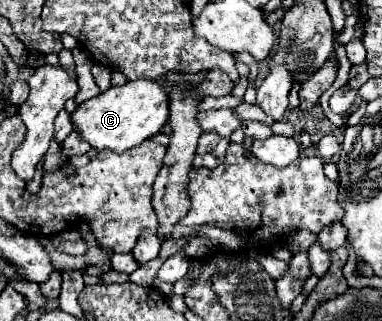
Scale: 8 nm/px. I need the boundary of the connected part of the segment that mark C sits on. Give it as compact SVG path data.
M135 80L123 86L111 86L107 92L87 100L77 106L73 116L73 128L85 138L93 148L111 148L115 152L125 152L143 140L155 136L167 122L169 98L159 82Z

